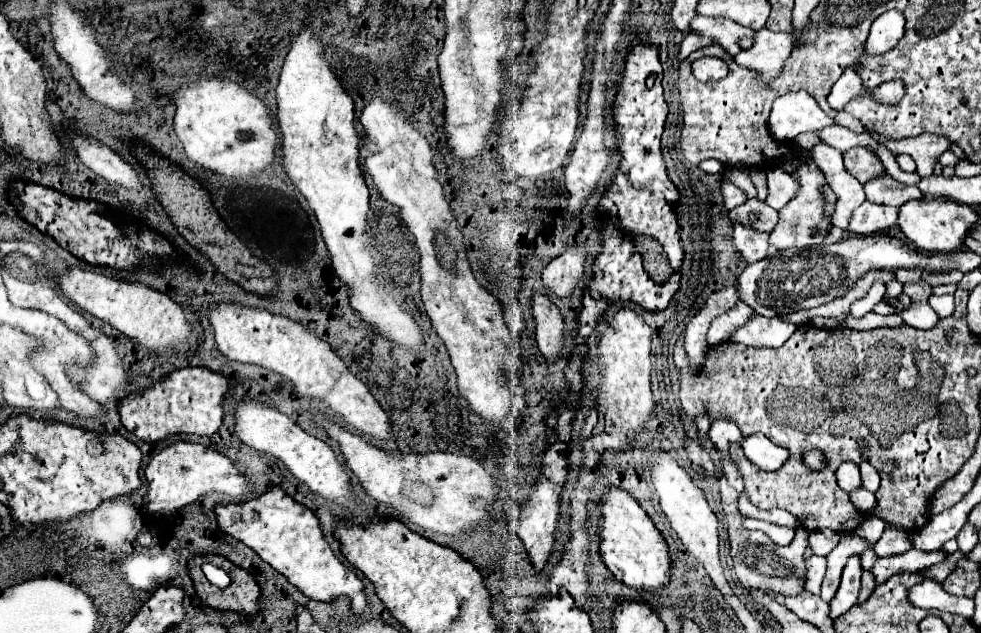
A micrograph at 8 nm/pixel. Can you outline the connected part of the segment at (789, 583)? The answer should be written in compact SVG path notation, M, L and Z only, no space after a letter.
M720 476L720 498L722 508L726 514L728 524L728 538L730 538L730 554L734 560L734 572L744 588L760 588L772 590L776 594L790 594L796 596L802 592L802 574L804 574L804 550L808 548L808 532L804 528L796 530L794 540L782 548L776 546L766 534L746 530L742 526L742 516L738 512L738 492L728 484L726 476Z

